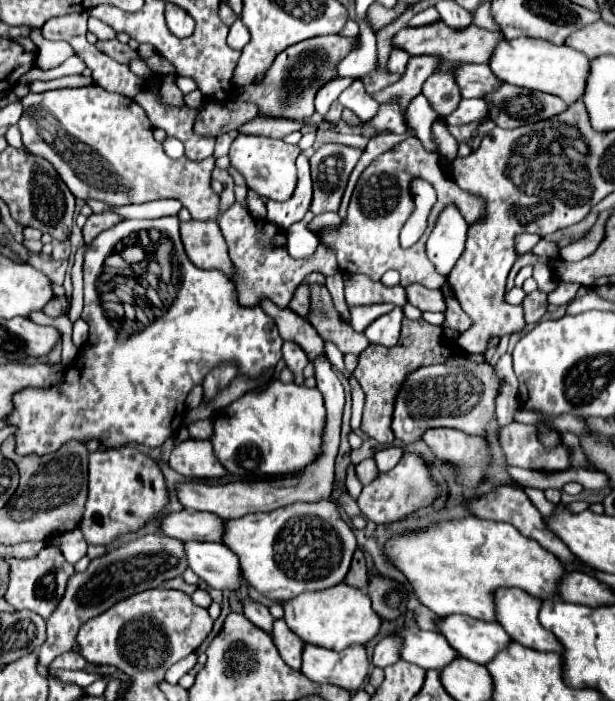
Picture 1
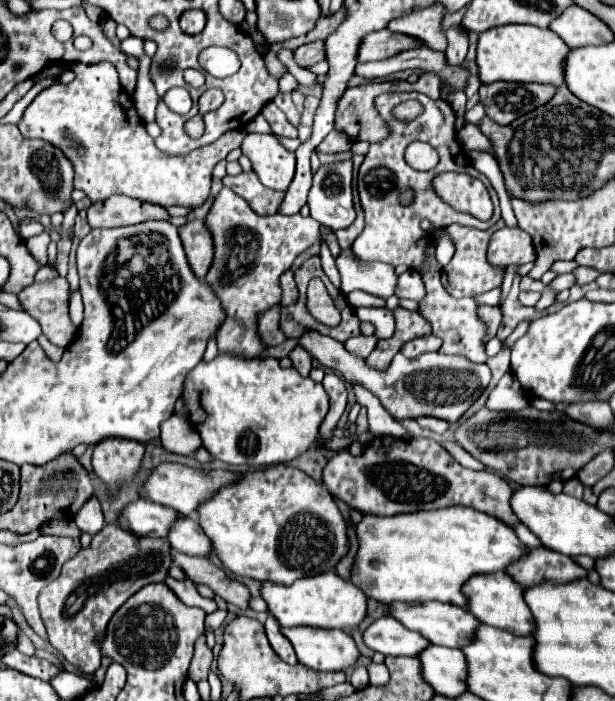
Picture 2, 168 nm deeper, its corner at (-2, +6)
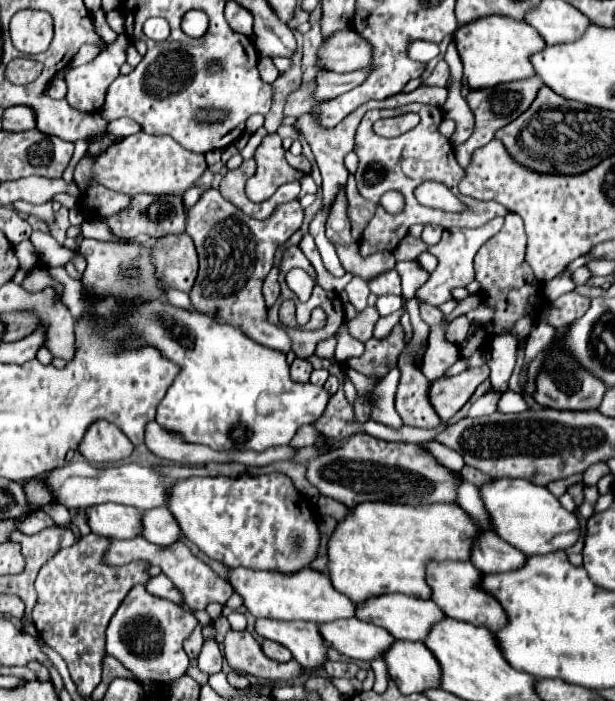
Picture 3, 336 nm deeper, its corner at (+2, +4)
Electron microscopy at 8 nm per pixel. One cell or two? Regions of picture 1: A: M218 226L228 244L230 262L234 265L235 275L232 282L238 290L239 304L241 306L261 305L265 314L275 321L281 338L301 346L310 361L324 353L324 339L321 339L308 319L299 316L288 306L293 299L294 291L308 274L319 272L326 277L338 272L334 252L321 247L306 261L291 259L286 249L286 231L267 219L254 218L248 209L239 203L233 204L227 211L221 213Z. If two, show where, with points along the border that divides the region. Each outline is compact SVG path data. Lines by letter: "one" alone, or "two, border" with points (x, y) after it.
A: two, border (260, 304), (263, 299), (267, 299), (280, 307), (288, 307)

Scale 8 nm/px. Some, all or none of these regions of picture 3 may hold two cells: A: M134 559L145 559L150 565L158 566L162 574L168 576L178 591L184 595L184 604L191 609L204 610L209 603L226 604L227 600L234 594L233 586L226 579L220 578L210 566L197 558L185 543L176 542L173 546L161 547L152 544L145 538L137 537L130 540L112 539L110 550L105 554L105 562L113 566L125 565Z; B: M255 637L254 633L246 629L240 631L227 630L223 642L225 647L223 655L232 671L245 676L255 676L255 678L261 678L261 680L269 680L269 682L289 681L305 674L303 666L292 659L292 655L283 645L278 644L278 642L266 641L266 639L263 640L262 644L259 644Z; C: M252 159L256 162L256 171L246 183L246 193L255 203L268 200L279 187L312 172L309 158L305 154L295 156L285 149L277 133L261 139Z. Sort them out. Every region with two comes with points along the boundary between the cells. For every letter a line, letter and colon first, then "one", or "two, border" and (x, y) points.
A: one
B: two, border (262, 644), (263, 653), (274, 661), (283, 662), (292, 659)
C: two, border (287, 150), (284, 154), (285, 159), (291, 165), (304, 172)

